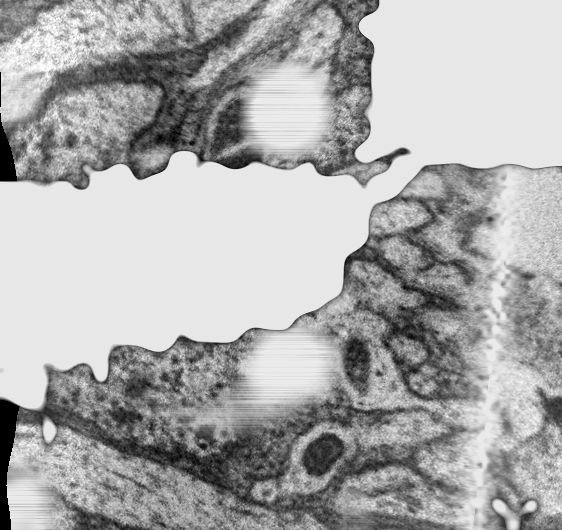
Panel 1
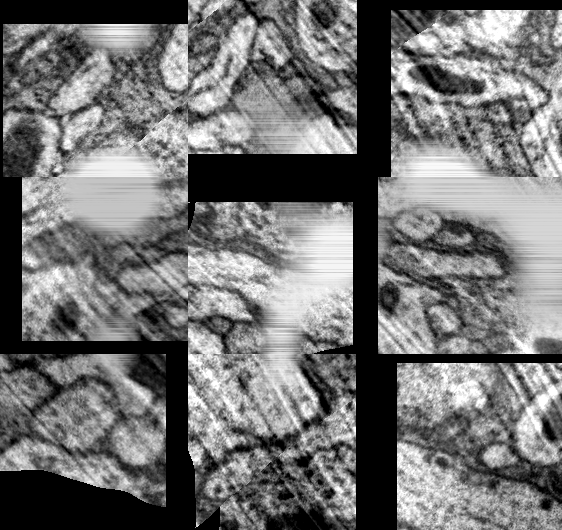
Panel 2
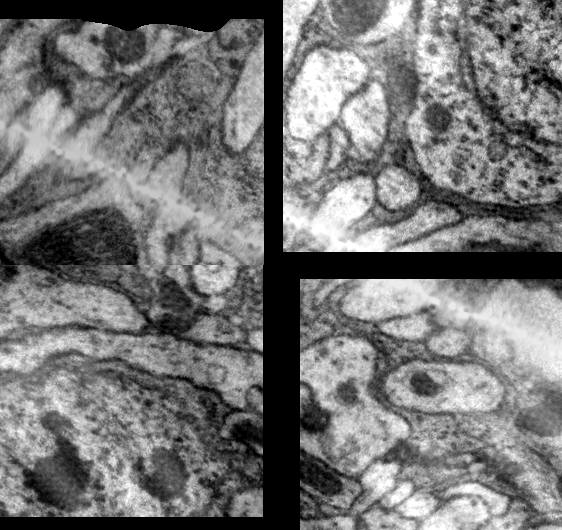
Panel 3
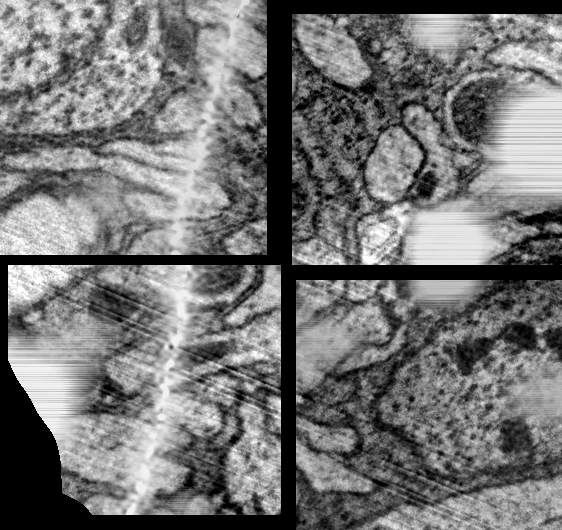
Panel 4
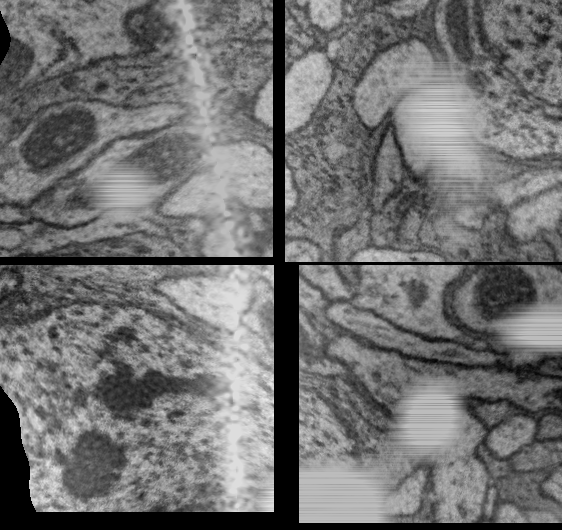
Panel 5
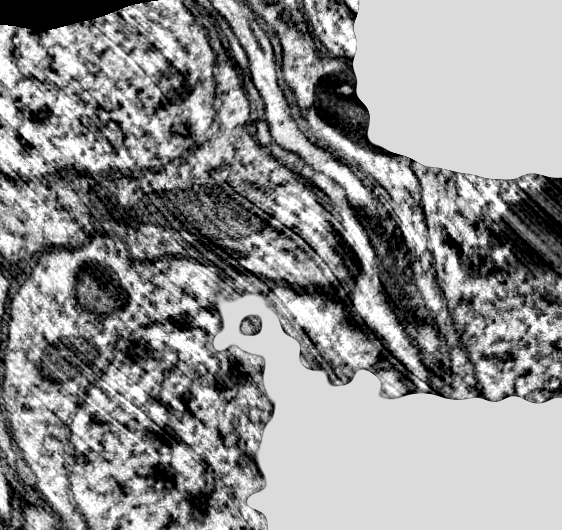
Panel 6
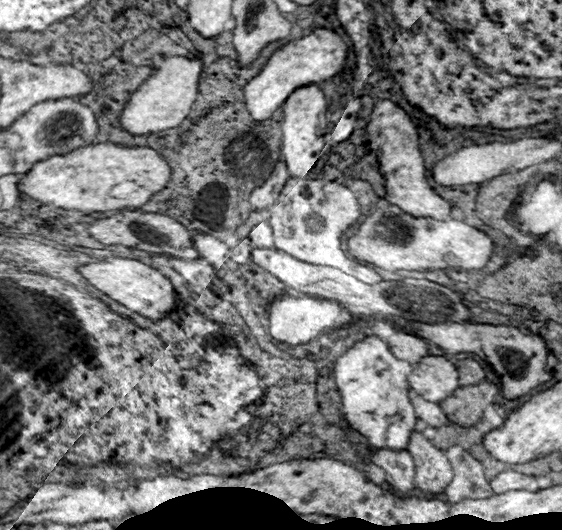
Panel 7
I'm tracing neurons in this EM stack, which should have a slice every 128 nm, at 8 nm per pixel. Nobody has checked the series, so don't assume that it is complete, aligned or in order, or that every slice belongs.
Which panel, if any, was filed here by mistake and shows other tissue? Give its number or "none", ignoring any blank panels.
6

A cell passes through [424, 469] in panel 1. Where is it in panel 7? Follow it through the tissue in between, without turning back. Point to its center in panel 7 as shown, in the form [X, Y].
[436, 379]

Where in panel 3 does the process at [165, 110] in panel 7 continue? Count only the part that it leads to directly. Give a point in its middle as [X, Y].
[258, 80]

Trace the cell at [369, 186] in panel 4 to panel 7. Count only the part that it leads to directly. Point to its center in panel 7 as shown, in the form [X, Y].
[102, 180]

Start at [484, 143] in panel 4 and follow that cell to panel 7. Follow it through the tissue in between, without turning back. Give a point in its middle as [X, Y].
[44, 131]

